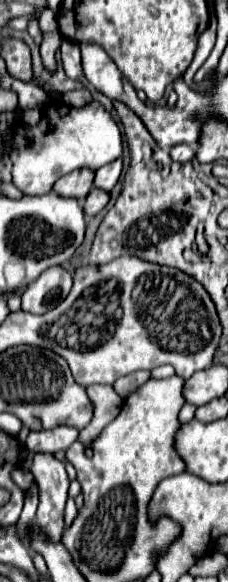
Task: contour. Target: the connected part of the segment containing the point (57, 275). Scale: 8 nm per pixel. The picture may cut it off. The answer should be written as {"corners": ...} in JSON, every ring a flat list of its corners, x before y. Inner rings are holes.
{"corners":[[53,266,25,288,21,310,31,314,45,314,61,304,67,298,69,290,71,272,63,266]]}

